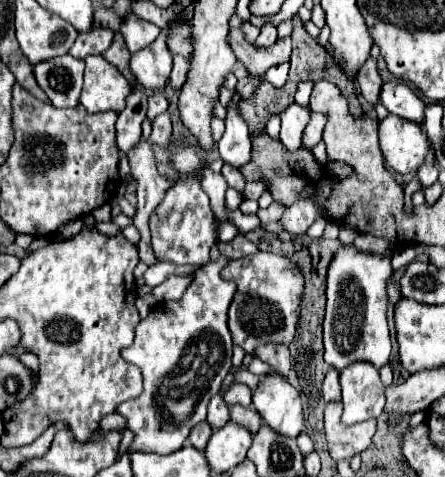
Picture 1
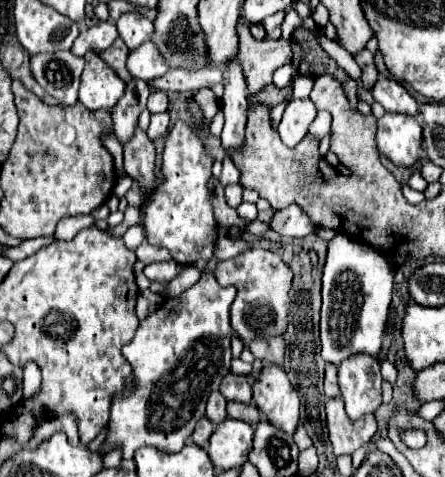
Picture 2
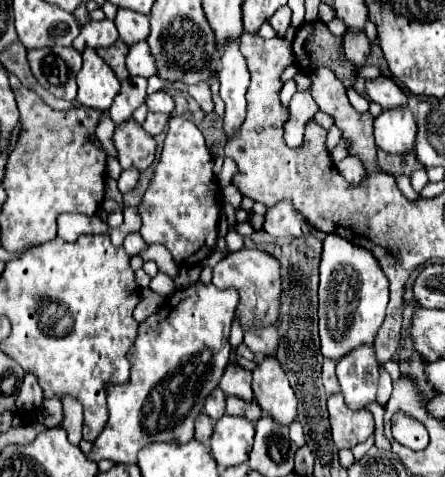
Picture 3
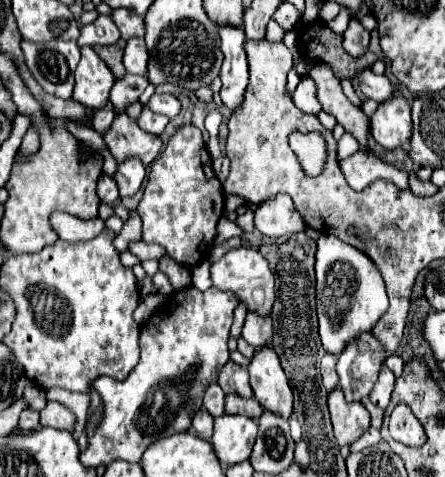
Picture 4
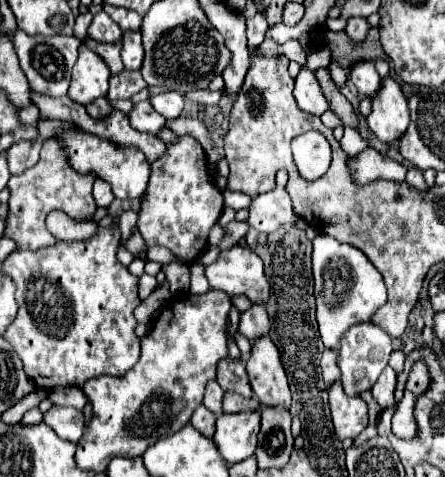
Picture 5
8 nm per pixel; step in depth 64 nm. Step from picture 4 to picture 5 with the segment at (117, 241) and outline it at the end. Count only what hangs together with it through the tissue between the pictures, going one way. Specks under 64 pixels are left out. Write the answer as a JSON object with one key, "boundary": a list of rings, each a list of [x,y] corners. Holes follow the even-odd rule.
{"boundary":[[[134,230],[134,236],[126,242],[126,248],[134,254],[134,258],[138,258],[138,260],[142,260],[142,262],[148,262],[148,258],[144,256],[144,250],[146,250],[146,244],[144,244],[144,240],[140,238],[140,234],[138,234],[138,230]]]}

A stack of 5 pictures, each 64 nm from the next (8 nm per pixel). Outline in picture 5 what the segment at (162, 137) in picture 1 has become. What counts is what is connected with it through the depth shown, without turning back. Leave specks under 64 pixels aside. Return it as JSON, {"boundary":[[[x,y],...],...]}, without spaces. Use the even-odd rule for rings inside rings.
{"boundary":[[[148,100],[144,102],[138,102],[132,106],[132,110],[128,112],[128,118],[130,118],[130,124],[132,128],[140,130],[140,132],[150,132],[150,134],[156,134],[160,128],[164,128],[164,116],[156,114],[152,104],[148,104]]]}

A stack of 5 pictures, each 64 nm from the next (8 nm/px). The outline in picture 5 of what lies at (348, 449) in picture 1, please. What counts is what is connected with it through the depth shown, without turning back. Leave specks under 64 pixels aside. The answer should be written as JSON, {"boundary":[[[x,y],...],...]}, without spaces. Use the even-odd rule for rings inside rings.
{"boundary":[[[334,382],[328,388],[328,394],[330,394],[330,410],[336,436],[340,440],[356,438],[368,424],[366,402],[360,396],[344,396],[340,382]]]}

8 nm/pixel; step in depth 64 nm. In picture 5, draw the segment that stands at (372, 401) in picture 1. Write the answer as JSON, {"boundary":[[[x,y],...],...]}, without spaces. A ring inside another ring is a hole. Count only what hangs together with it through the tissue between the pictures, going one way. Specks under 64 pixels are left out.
{"boundary":[[[374,322],[368,324],[354,324],[354,328],[348,328],[348,332],[340,338],[338,348],[338,366],[342,370],[342,386],[348,396],[358,396],[364,390],[370,390],[382,370],[388,366],[390,352],[394,350],[392,338]]]}

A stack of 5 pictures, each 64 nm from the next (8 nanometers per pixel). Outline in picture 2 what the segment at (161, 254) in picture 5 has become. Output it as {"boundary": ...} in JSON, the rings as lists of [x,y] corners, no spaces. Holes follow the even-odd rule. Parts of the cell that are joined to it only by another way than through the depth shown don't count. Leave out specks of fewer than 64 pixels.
{"boundary":[[[140,226],[128,228],[128,232],[124,234],[124,244],[126,244],[128,248],[138,248],[142,242],[144,242],[144,232],[142,232],[142,228],[140,228]]]}

